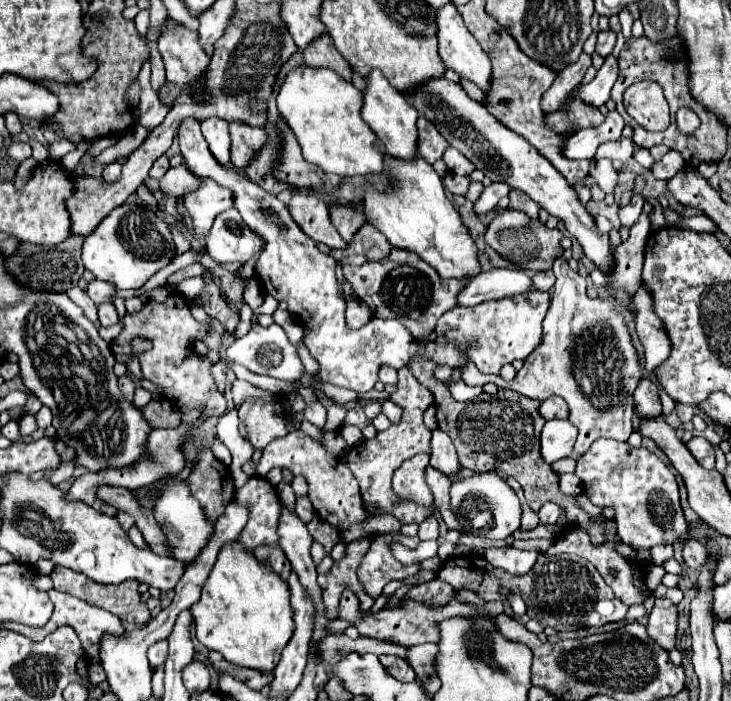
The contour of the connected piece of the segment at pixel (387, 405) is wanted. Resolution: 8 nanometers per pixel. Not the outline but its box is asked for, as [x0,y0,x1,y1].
[382,401,402,423]

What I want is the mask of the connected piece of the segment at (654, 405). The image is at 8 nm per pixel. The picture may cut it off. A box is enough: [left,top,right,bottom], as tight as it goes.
[634,379,662,417]

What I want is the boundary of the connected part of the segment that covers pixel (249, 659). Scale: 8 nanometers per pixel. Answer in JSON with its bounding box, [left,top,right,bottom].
[190,543,294,673]

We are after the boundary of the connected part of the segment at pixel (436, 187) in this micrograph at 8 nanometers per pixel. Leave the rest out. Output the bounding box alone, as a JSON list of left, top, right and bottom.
[364,155,480,279]

